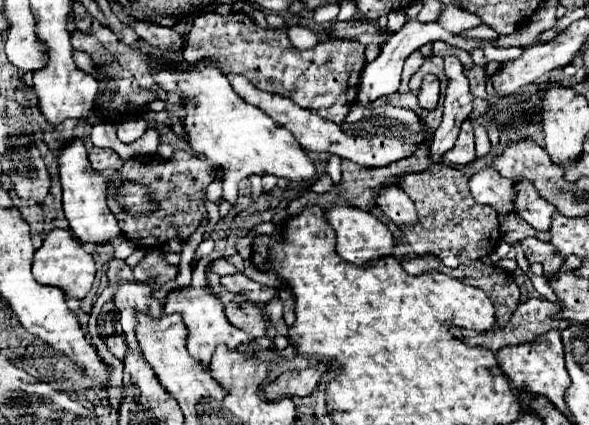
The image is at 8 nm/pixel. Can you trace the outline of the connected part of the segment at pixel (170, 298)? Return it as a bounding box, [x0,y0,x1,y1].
[164,251,250,368]

